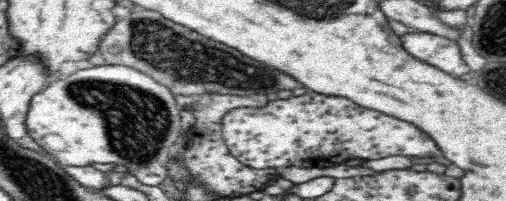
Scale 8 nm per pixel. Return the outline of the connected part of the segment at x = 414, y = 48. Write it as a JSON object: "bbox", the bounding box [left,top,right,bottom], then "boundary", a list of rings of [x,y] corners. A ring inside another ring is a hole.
{"bbox":[400,32,470,77],"boundary":[[[409,32],[401,35],[400,41],[407,54],[451,76],[459,77],[470,71],[462,59],[457,42],[448,38],[425,32]]]}

